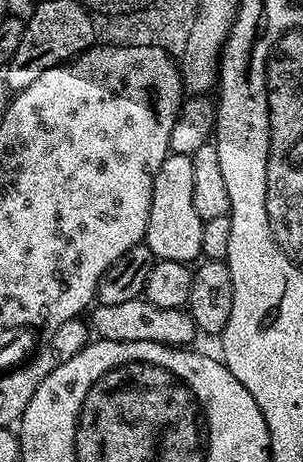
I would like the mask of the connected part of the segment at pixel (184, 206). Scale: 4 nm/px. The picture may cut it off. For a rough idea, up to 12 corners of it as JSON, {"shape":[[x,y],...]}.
{"shape":[[192,155],[155,173],[143,242],[154,260],[201,255]]}

